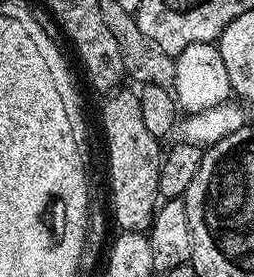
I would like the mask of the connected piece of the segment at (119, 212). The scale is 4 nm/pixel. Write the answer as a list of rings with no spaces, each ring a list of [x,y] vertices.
[[[117,91],[108,98],[109,101],[101,109],[101,125],[105,128],[105,141],[109,144],[109,189],[113,192],[113,217],[117,220],[117,229],[126,233],[145,233],[149,226],[153,224],[153,216],[159,208],[159,171],[161,170],[161,159],[163,156],[162,142],[151,131],[147,131],[147,126],[143,123],[143,111],[139,111],[139,99],[137,93],[125,93],[126,91]]]

